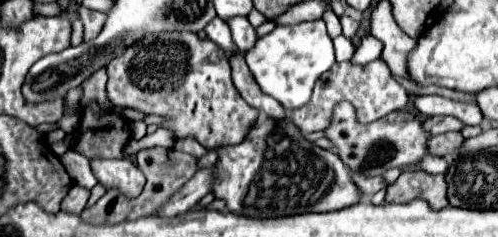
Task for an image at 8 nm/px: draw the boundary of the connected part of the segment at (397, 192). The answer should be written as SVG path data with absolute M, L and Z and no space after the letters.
M404 170L402 176L386 190L386 202L408 202L416 198L426 200L434 210L446 208L448 196L444 176L422 170Z

